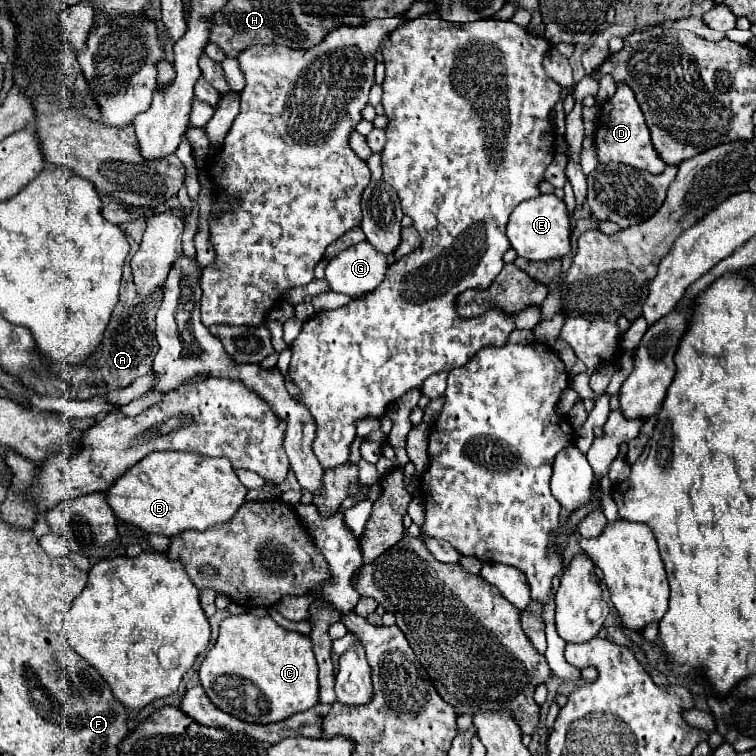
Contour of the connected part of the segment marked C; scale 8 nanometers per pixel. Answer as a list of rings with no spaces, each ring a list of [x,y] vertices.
[[[228,616],[220,624],[220,636],[214,648],[208,652],[200,666],[200,684],[214,706],[246,722],[272,724],[318,704],[318,664],[314,660],[310,638],[300,632],[284,630],[270,616]]]

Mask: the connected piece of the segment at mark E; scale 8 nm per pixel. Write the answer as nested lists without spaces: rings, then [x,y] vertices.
[[[540,194],[538,198],[518,204],[508,220],[508,240],[516,254],[526,260],[552,260],[570,254],[570,216],[564,200],[554,194]]]

